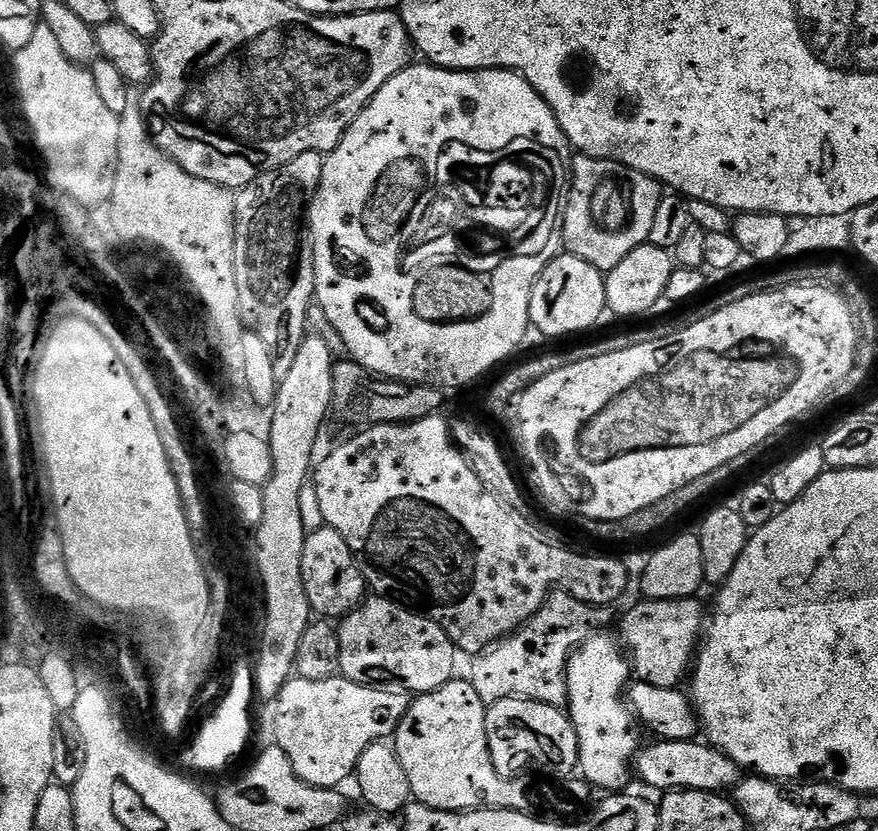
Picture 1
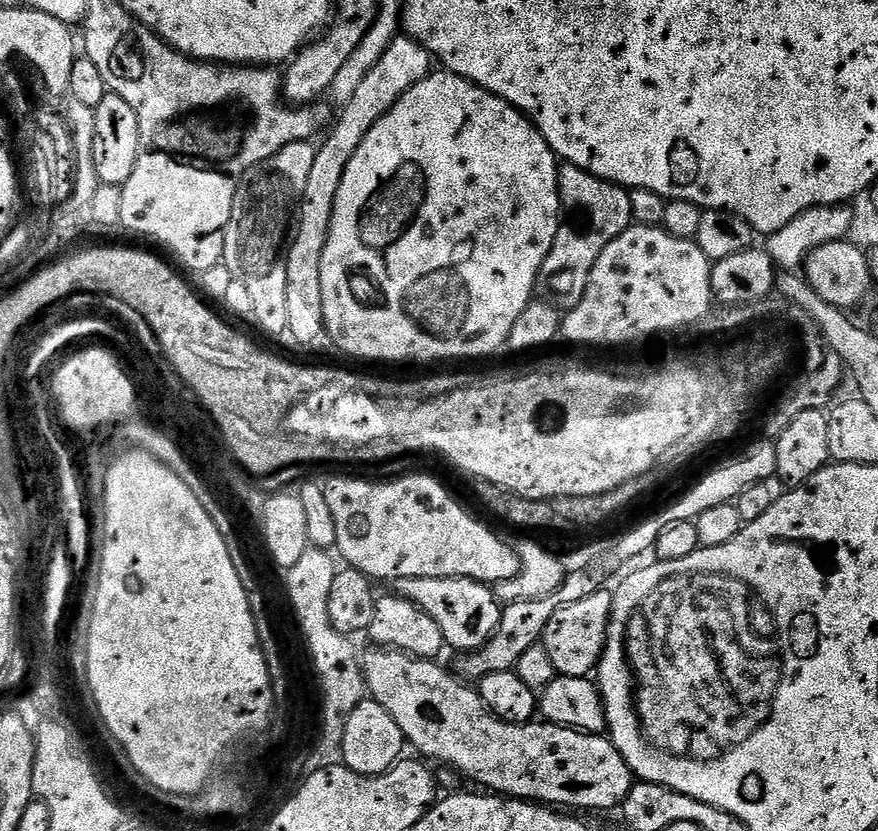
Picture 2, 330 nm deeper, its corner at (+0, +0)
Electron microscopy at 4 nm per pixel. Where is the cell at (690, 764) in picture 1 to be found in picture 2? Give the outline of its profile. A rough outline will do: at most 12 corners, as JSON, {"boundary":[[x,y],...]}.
{"boundary":[[407,652],[363,653],[367,695],[405,741],[485,789],[623,805],[604,734],[511,724]]}

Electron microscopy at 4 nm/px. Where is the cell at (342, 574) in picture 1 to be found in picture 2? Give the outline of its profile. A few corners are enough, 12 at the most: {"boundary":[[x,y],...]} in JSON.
{"boundary":[[398,578],[457,653],[484,648],[502,601],[470,578]]}

